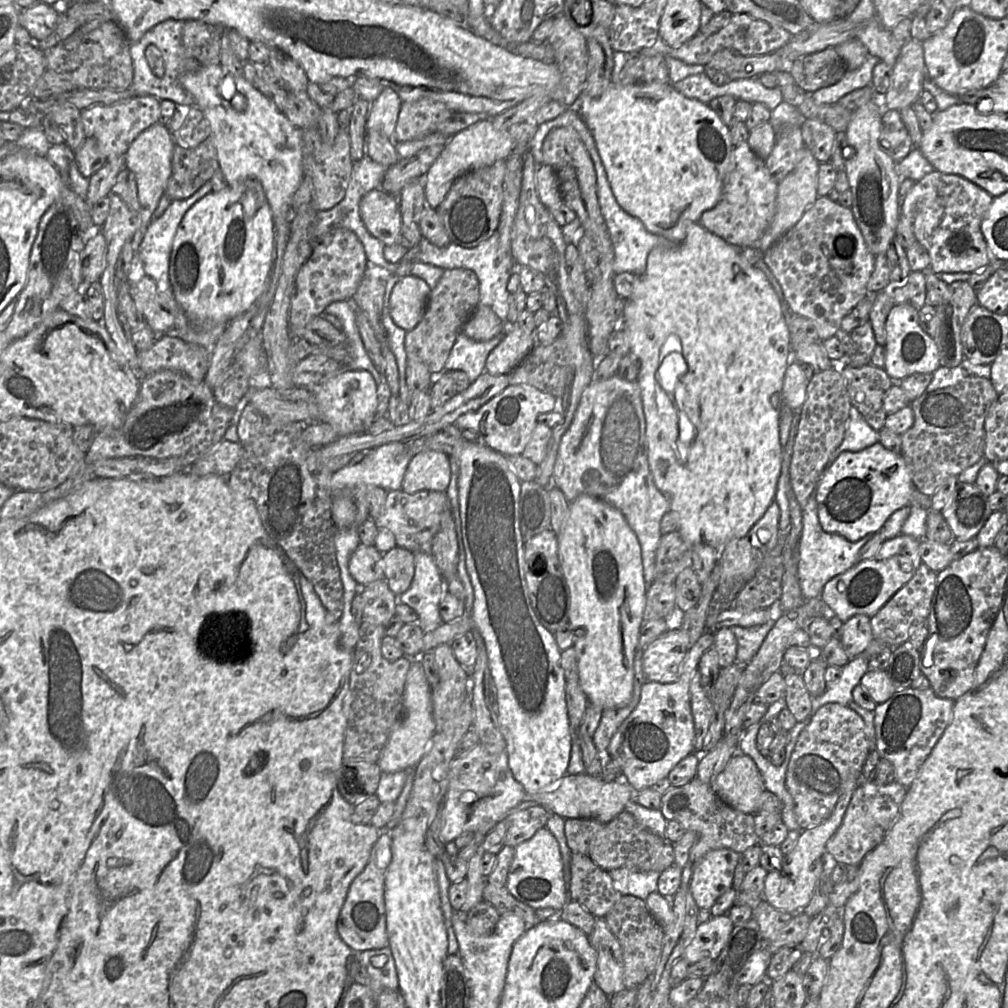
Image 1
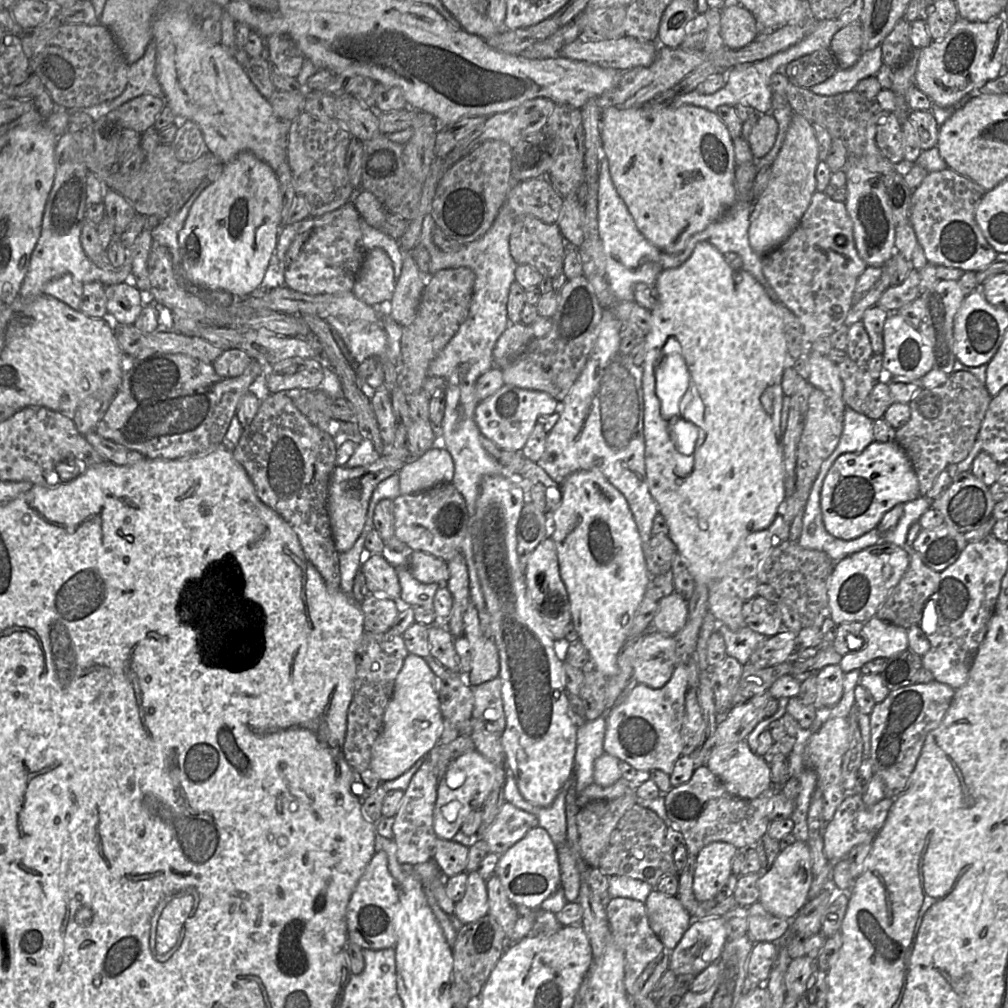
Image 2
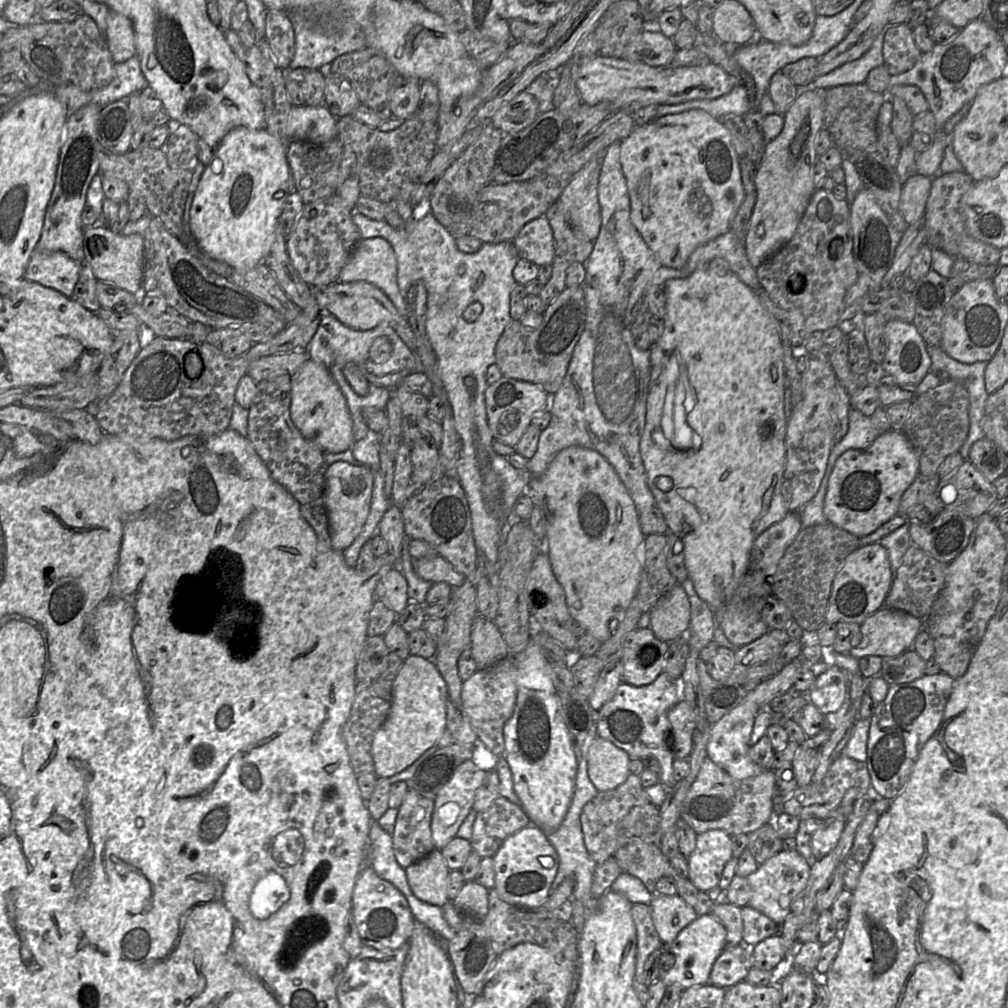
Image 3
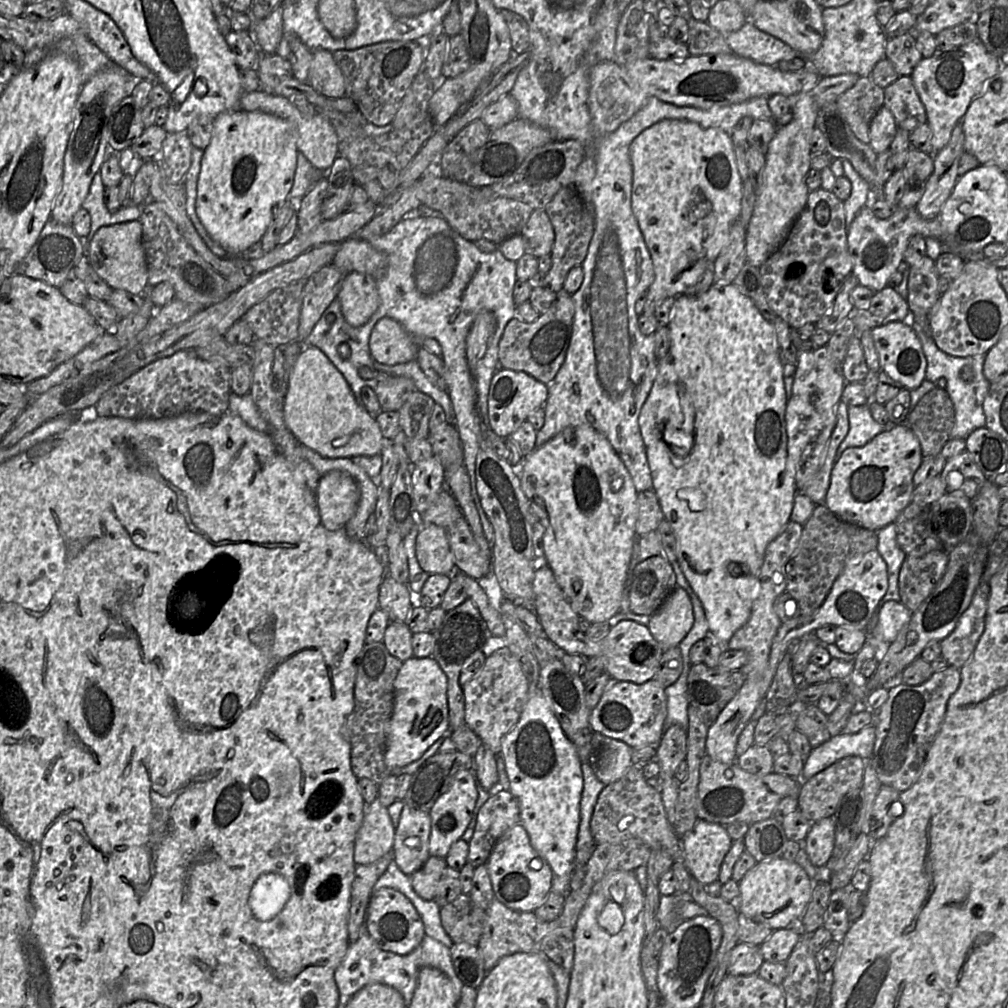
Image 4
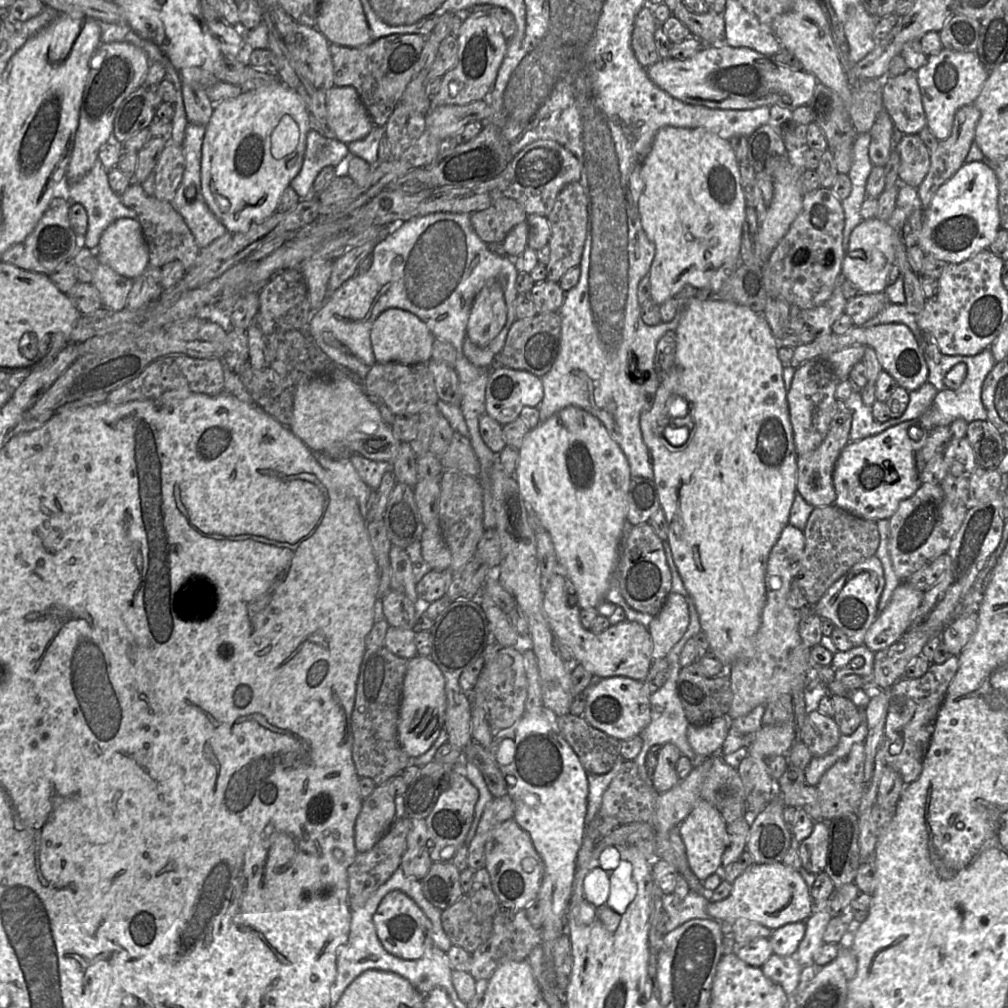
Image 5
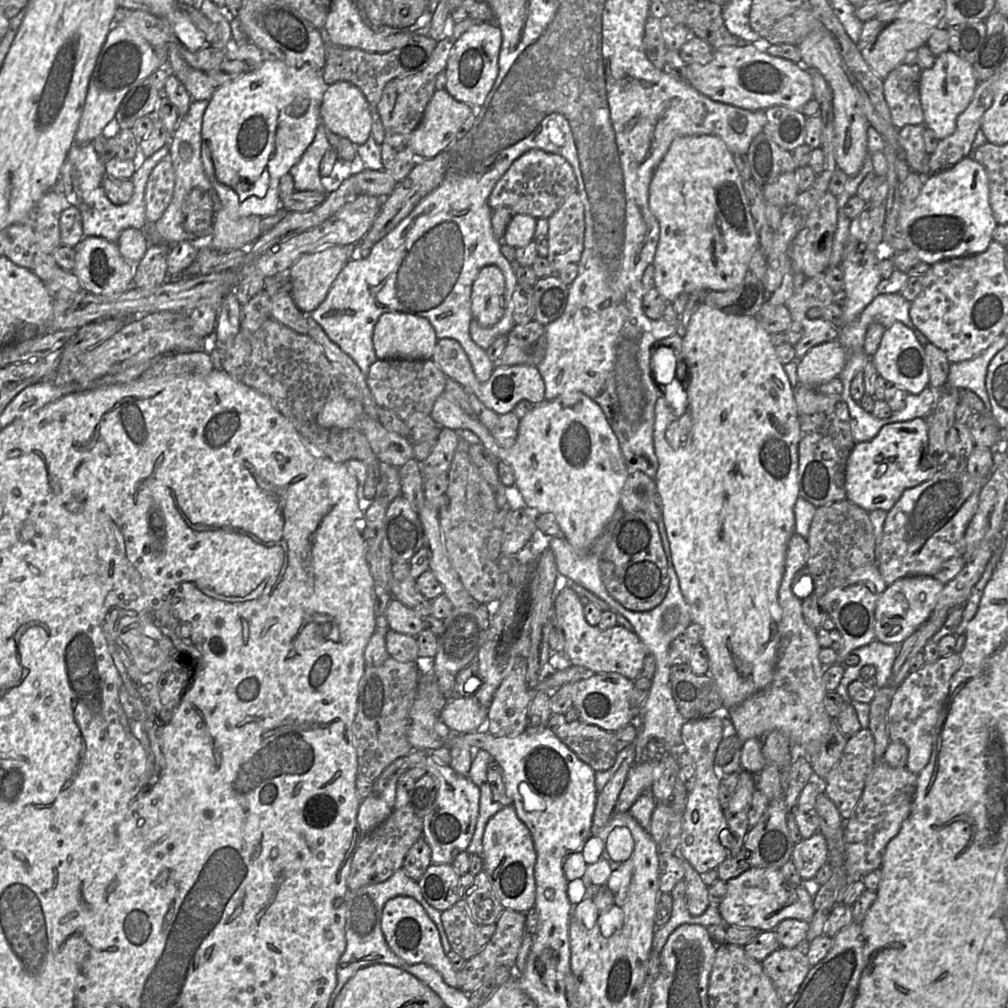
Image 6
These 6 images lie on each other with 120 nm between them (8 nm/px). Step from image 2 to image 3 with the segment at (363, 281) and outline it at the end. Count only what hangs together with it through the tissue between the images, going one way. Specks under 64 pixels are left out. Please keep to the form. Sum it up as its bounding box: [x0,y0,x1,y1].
[340,238,410,326]

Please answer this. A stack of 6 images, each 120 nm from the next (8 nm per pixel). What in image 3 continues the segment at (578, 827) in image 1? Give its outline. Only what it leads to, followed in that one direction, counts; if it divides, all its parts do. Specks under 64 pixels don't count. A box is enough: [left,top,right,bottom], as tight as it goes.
[580,773,650,864]

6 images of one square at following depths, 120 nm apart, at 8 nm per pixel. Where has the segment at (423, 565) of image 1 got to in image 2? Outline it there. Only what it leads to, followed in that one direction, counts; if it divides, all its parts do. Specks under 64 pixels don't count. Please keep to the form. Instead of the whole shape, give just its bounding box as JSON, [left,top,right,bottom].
[397,566,441,610]

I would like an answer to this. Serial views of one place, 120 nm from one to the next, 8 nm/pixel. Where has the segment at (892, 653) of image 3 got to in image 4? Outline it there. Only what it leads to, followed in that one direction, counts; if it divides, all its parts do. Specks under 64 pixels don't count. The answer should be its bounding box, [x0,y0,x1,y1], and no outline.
[868,601,913,644]

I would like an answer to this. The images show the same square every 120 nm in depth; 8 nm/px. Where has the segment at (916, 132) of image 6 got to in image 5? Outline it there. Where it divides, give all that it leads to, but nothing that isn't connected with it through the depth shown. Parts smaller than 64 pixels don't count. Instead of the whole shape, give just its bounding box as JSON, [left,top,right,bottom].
[895,132,930,187]

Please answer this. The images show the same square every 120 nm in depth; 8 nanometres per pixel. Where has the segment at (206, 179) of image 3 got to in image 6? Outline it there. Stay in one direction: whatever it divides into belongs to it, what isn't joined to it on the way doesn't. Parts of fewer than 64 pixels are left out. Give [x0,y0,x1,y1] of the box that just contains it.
[201,59,327,220]

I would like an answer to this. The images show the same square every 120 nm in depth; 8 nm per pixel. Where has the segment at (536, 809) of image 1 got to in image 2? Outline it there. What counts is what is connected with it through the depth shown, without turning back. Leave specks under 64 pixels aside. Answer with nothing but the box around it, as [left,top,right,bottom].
[480,801,538,855]

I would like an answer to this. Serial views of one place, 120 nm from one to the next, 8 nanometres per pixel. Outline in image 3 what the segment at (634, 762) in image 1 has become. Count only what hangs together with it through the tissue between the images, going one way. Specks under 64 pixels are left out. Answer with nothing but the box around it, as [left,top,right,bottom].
[597,673,678,789]

